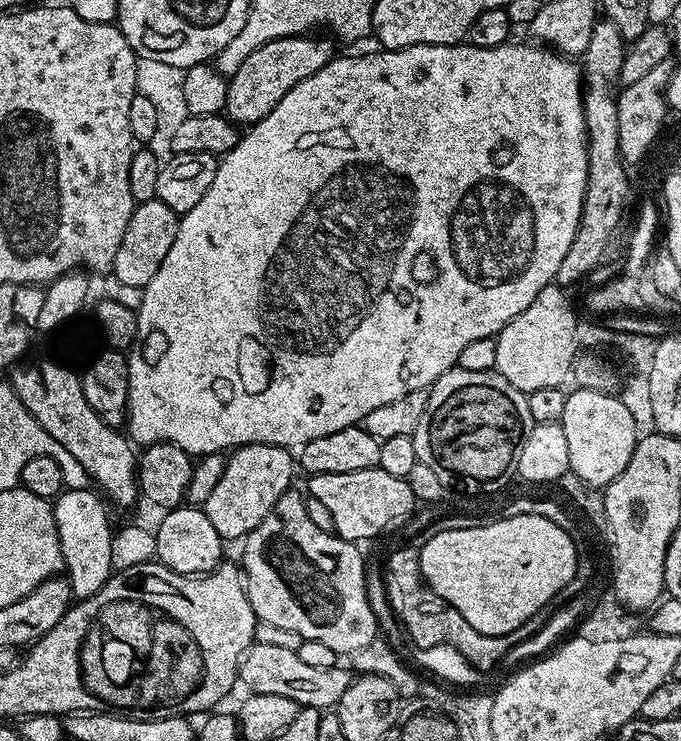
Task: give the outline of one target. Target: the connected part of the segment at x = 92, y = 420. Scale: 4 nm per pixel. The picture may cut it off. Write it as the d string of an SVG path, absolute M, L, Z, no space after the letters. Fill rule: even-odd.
M44 360L41 364L28 363L21 363L10 373L12 389L18 394L22 406L26 406L30 414L34 414L38 426L42 426L42 430L46 430L46 434L50 434L54 442L66 446L66 450L70 450L70 454L78 458L89 481L109 501L112 499L124 508L130 507L138 500L138 452L130 443L129 437L123 431L106 426L106 422L102 422L98 414L94 414L90 402L86 402L86 394L82 394L82 382L77 373L72 373L66 365L55 364L52 360Z

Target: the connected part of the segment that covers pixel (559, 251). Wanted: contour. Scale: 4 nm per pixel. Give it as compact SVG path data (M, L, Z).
M467 42L459 44L419 44L409 48L395 50L375 50L369 56L337 55L318 74L310 74L298 86L294 86L270 110L266 118L251 125L241 135L234 150L227 152L217 163L214 182L210 182L210 190L206 190L202 202L194 206L194 210L180 216L180 229L174 238L174 246L170 246L170 254L162 258L162 266L158 266L158 274L150 278L144 290L142 306L136 314L138 330L136 340L132 343L128 358L128 419L126 432L137 445L147 446L165 440L177 444L186 450L189 456L199 458L212 452L235 450L243 444L278 444L285 446L303 446L314 438L322 438L322 434L334 434L334 430L351 428L359 425L374 410L374 406L386 406L386 402L395 402L406 394L419 388L428 388L444 372L457 367L456 359L462 354L463 348L478 338L495 337L509 324L515 316L522 314L534 298L538 298L538 290L555 281L558 266L562 266L562 258L566 258L566 250L570 250L570 242L574 242L574 234L580 225L580 215L584 205L584 191L588 185L588 135L584 121L584 98L582 95L582 72L576 68L571 59L561 56L559 52L548 46L537 46L535 43L515 44L509 42L493 48L479 48Z

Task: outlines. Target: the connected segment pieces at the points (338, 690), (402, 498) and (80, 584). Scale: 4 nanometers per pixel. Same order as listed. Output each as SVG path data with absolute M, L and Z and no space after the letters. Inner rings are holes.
M253 643L240 661L238 680L241 685L245 684L248 687L249 693L282 694L282 698L290 698L305 708L332 710L353 682L353 673L348 673L343 666L310 666L307 662L302 662L302 658L298 658L295 647L260 643Z
M381 468L354 470L350 474L318 474L308 476L308 496L318 498L330 509L334 517L334 533L344 540L361 542L372 540L379 532L384 532L395 520L404 520L415 508L418 501L410 490L407 479L394 478Z
M86 487L70 488L61 492L55 497L52 506L54 522L58 526L58 542L62 546L63 571L76 600L88 600L98 594L98 590L102 590L114 571L110 562L114 527L108 521L108 512L103 503L105 501L91 487Z

